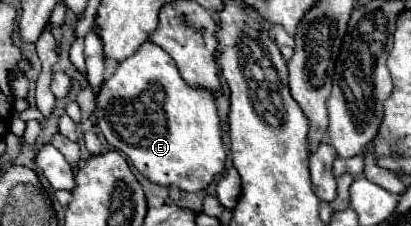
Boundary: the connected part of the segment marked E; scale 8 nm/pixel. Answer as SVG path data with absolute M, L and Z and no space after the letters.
M146 40L138 50L122 60L114 74L104 82L98 94L98 126L108 144L128 156L136 170L140 170L150 182L162 186L178 186L180 190L202 190L216 174L224 170L226 150L222 144L220 122L214 106L214 96L202 86L190 86L182 80L174 60L158 48L152 40Z

